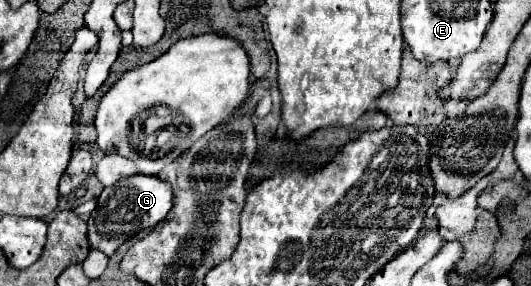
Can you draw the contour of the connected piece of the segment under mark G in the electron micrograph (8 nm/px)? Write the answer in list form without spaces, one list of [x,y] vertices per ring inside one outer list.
[[[130,176],[106,186],[98,196],[98,204],[88,218],[88,242],[90,248],[112,256],[116,248],[128,238],[136,236],[144,228],[154,228],[172,208],[172,186],[158,176]]]

